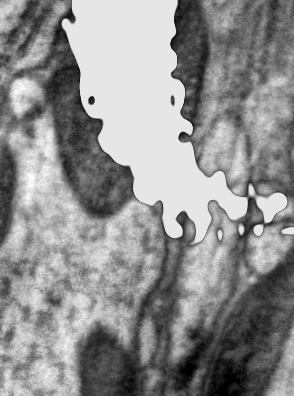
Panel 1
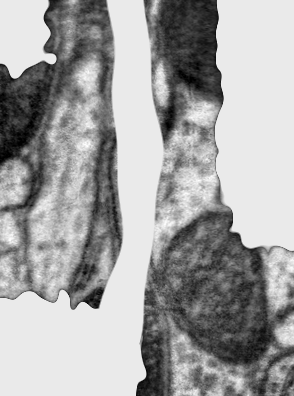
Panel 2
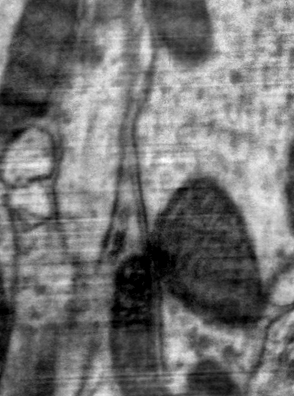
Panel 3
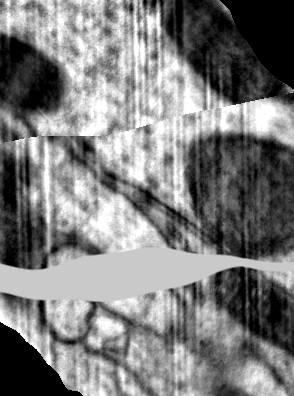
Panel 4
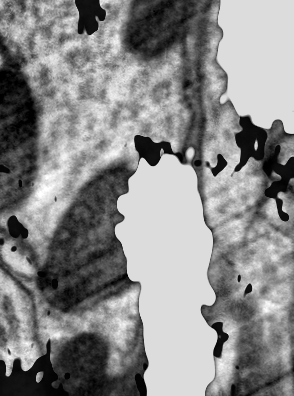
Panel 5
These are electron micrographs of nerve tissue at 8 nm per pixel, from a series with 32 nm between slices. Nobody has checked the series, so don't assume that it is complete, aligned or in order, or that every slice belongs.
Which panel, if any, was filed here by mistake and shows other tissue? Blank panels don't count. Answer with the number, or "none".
none

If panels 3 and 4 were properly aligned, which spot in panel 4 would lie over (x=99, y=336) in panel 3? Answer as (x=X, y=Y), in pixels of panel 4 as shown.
(x=255, y=347)

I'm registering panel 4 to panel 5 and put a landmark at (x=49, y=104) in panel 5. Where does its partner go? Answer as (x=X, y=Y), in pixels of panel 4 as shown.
(x=164, y=59)

